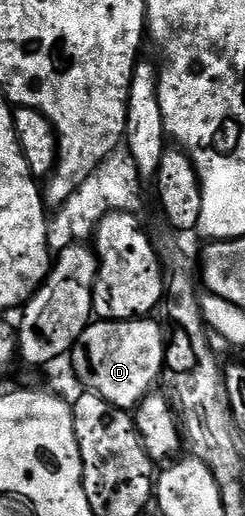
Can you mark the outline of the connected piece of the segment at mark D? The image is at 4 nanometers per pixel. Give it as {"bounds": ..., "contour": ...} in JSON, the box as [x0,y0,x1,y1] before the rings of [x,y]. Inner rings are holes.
{"bounds":[69,317,169,409],"contour":[[[151,317],[105,319],[88,324],[69,354],[70,364],[75,367],[76,375],[86,390],[96,391],[98,395],[105,397],[105,401],[128,409],[138,408],[139,404],[156,390],[155,382],[165,375],[169,339],[164,328],[159,328],[153,320]]]}

